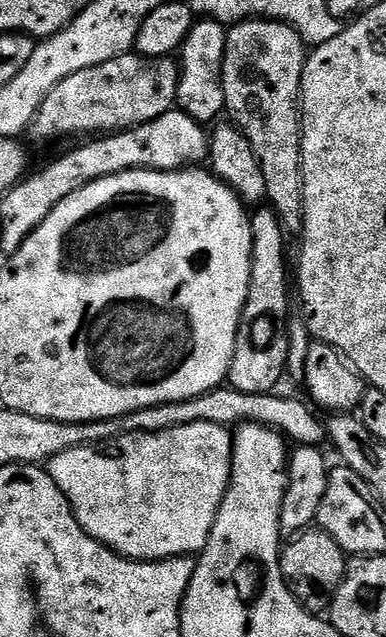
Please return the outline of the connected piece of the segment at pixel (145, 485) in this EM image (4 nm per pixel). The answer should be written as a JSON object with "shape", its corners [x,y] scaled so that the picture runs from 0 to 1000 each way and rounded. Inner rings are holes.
{"shape":[[[503,664],[500,667],[459,667],[459,673],[417,673],[417,680],[345,680],[342,683],[316,683],[288,691],[275,700],[202,702],[179,705],[179,711],[148,711],[132,725],[119,728],[117,736],[148,755],[148,768],[168,774],[179,786],[184,802],[199,812],[210,830],[231,837],[236,846],[272,854],[285,865],[301,865],[329,878],[358,878],[378,881],[383,878],[446,878],[461,871],[487,874],[513,873],[516,867],[531,862],[541,849],[541,837],[552,830],[552,818],[578,791],[578,782],[588,772],[588,763],[598,758],[598,699],[604,683],[591,672],[549,664]]]}

